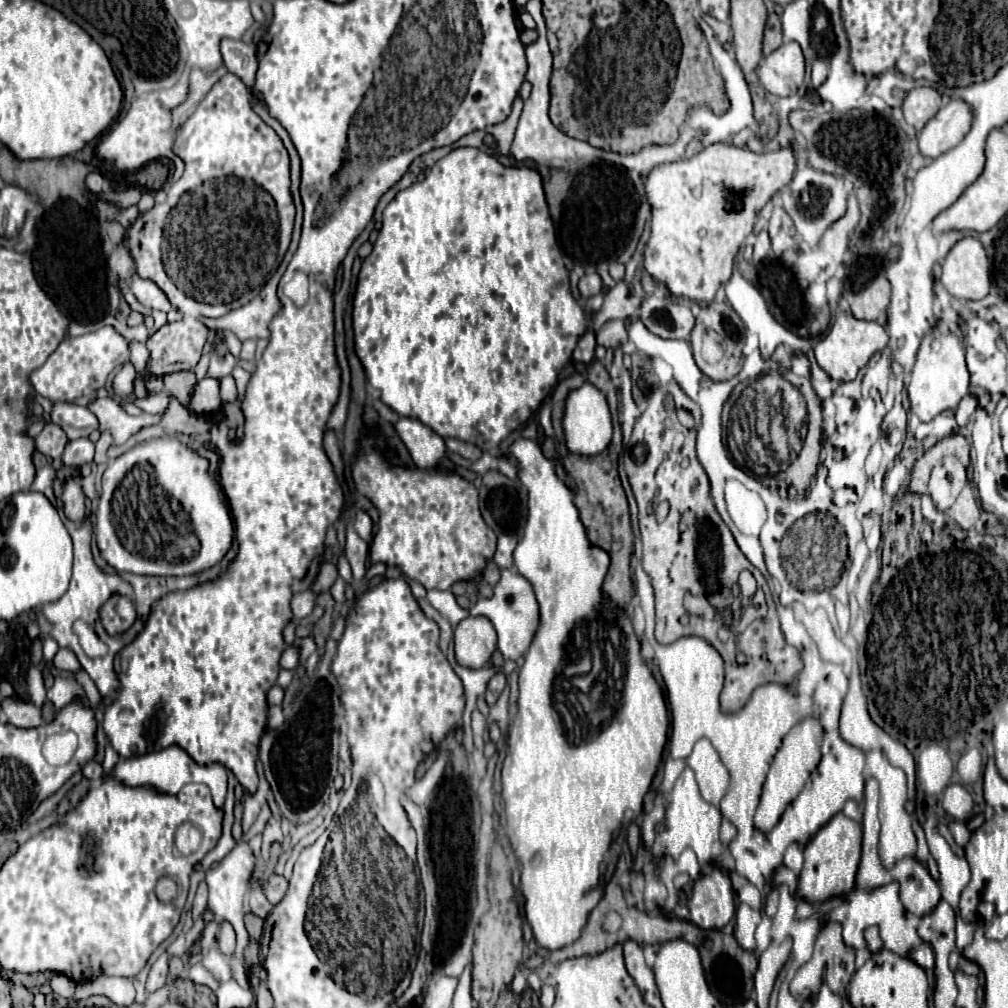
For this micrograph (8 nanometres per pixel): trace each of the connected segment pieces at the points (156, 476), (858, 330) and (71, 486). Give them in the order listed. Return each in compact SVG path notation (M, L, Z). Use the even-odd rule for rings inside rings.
M158 437L158 439L150 439L144 441L136 447L132 447L130 451L126 451L124 455L120 455L118 459L114 459L108 469L104 471L102 477L102 495L98 499L98 513L96 513L96 541L98 541L98 549L100 555L106 559L106 563L118 571L126 571L126 573L136 573L136 575L194 575L202 569L208 569L212 565L216 565L224 553L230 549L232 545L232 519L230 519L230 511L222 501L222 493L218 483L210 477L208 473L208 459L200 457L194 449L190 449L188 445L184 445L180 439L176 437Z
M840 311L834 317L834 325L830 327L828 335L814 345L814 355L820 369L824 369L834 381L846 383L858 375L858 371L870 361L870 357L876 351L886 349L886 345L888 345L888 333L884 331L882 325L874 321L860 321L852 313Z
M70 477L64 483L64 491L62 491L62 503L64 503L64 515L70 521L82 521L84 513L86 513L86 505L84 505L86 497L82 491L82 485L78 479Z

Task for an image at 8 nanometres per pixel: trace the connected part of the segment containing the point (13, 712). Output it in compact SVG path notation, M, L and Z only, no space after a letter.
M16 697L14 699L4 699L2 701L2 711L8 717L8 721L14 727L20 727L20 729L40 727L44 723L38 707L34 707L32 703L24 703L24 701L16 699Z

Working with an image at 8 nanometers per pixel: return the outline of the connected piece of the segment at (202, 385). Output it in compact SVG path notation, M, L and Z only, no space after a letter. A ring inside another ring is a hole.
M204 377L200 383L196 383L194 397L192 397L192 403L190 403L192 411L218 417L220 405L222 405L222 399L218 395L218 379Z

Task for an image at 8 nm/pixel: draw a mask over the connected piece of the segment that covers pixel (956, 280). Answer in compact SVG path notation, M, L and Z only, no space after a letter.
M974 237L960 239L946 255L942 263L942 285L958 299L984 299L990 289L990 263L982 243Z

